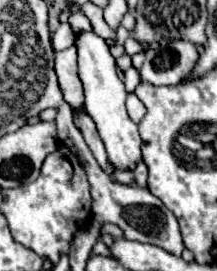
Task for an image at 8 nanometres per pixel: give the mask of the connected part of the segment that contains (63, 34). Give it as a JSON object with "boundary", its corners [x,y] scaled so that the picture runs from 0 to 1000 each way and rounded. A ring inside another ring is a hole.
{"boundary":[[[309,81],[276,85],[249,137],[240,137],[240,166],[249,188],[286,188],[309,181],[341,159],[341,129],[323,92]]]}

